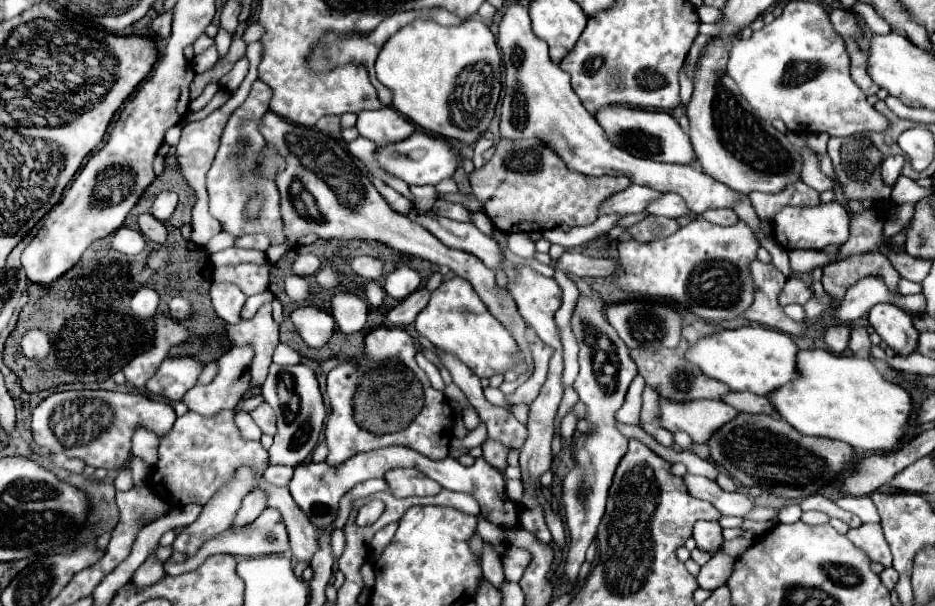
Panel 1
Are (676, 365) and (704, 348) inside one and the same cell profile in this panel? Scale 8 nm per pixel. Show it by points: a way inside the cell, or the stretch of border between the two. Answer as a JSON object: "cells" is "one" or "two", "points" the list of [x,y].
{"cells":"two","points":[[722,330],[714,335],[703,337],[694,345],[691,345],[686,350],[685,359],[689,363],[696,365],[707,377],[728,385],[730,390]]}

